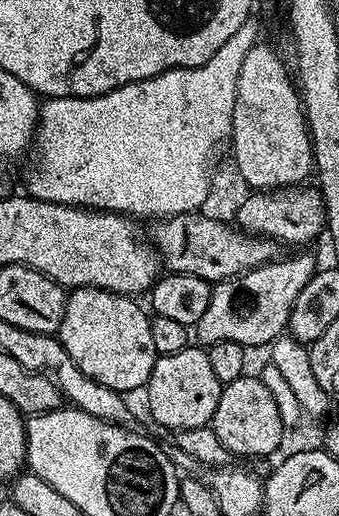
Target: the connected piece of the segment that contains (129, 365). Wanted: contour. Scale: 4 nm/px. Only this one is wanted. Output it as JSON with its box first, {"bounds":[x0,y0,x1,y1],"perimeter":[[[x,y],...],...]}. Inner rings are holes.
{"bounds":[58,285,156,394],"perimeter":[[[88,285],[84,289],[73,289],[67,293],[67,306],[65,315],[61,319],[58,331],[60,343],[69,351],[69,359],[89,375],[89,379],[97,379],[97,383],[123,394],[146,385],[149,375],[155,366],[156,352],[153,347],[153,331],[151,330],[151,317],[148,310],[138,305],[138,300],[121,293],[110,293],[104,289],[94,289]]]}

